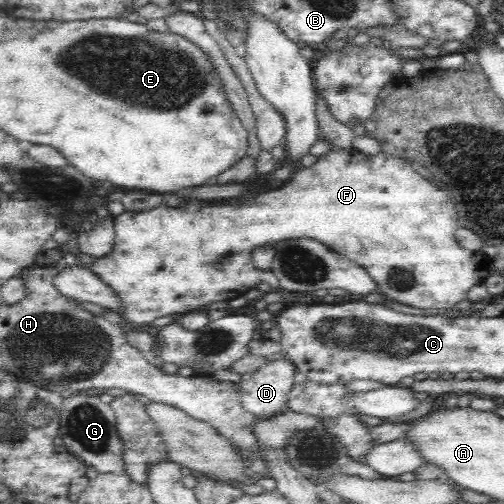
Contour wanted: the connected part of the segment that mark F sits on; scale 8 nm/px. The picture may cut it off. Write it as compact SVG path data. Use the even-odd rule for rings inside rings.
M320 128L318 141L327 141L331 146L326 154L320 156L313 166L310 166L310 168L299 166L296 170L292 171L288 182L284 182L280 188L268 189L266 192L250 196L236 205L202 206L198 210L192 210L192 212L186 210L186 208L158 206L158 208L154 207L152 210L146 210L144 212L123 212L117 217L112 218L115 227L113 250L106 252L106 256L102 258L95 258L88 264L88 269L92 269L92 274L100 277L102 283L106 284L106 287L110 287L110 290L118 295L120 308L116 312L122 316L123 326L129 328L132 326L142 326L143 324L151 325L154 320L162 318L162 316L166 316L167 314L174 314L180 317L185 313L198 311L200 308L208 308L214 302L220 302L220 300L238 299L244 295L244 292L248 292L248 290L258 286L258 284L268 284L272 288L279 288L279 280L276 277L266 278L266 274L262 274L262 269L254 264L252 252L258 250L258 248L262 248L262 246L272 246L272 244L278 244L279 242L288 240L314 240L314 242L320 242L320 244L326 246L336 254L341 254L358 264L358 266L362 266L375 280L378 288L380 288L380 292L386 298L396 300L396 302L406 304L406 306L422 308L422 310L426 310L426 314L432 314L434 310L442 310L442 308L447 310L451 309L454 304L458 304L458 302L467 299L468 290L472 286L484 283L490 276L492 267L496 264L496 261L487 258L481 252L464 249L458 243L458 239L456 239L456 232L461 227L459 225L457 206L454 202L448 200L448 194L444 194L444 191L438 190L434 184L428 182L426 178L422 178L418 172L414 172L410 164L406 164L402 158L396 158L392 154L386 154L383 150L378 152L374 157L355 149L353 146L350 148L338 147L332 144Z

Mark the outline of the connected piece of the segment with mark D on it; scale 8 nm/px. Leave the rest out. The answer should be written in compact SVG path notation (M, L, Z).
M283 355L262 364L252 373L250 380L238 385L243 407L256 416L282 412L292 388L296 386L297 372L297 366Z

